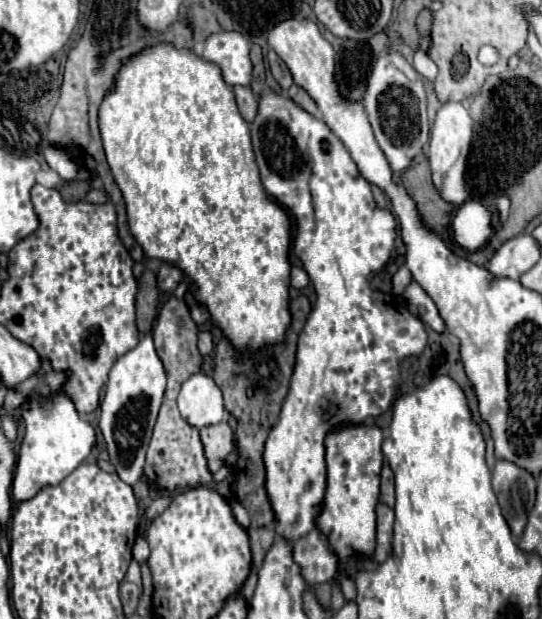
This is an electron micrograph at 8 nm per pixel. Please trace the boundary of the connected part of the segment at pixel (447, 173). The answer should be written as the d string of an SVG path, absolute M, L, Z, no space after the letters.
M446 102L434 120L434 126L430 130L430 148L428 148L428 162L430 162L430 172L432 172L432 184L440 192L440 196L458 208L466 198L466 186L464 186L464 164L470 152L470 142L472 142L472 118L468 108L462 102Z

